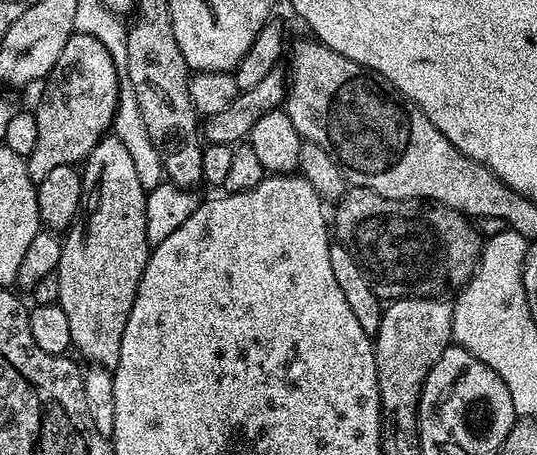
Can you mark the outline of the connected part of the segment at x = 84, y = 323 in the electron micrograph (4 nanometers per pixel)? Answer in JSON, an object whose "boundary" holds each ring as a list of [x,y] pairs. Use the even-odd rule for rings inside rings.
{"boundary":[[[105,136],[84,159],[80,187],[82,213],[78,220],[68,227],[66,237],[63,239],[62,256],[56,265],[55,274],[58,276],[60,297],[58,304],[62,312],[66,312],[69,320],[75,353],[80,353],[85,358],[85,363],[104,366],[110,371],[115,371],[118,356],[122,352],[122,332],[126,332],[126,320],[130,320],[140,277],[144,275],[150,253],[146,236],[148,196],[141,181],[138,180],[129,149],[115,136]]]}

